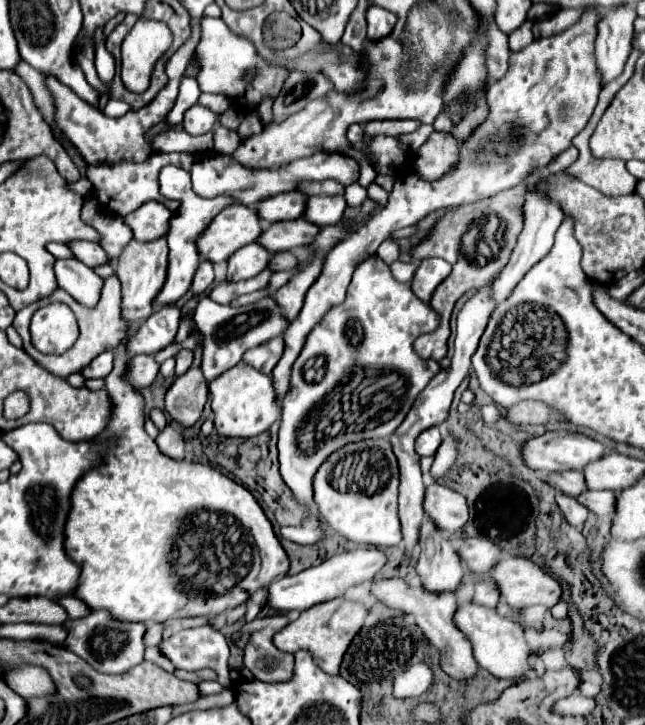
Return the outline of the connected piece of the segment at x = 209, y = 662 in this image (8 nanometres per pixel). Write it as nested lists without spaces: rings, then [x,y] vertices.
[[[200,626],[200,628],[188,628],[184,632],[172,634],[168,640],[162,640],[162,654],[182,670],[202,670],[210,668],[218,674],[218,682],[222,686],[230,686],[230,674],[228,674],[228,656],[230,646],[222,632]]]

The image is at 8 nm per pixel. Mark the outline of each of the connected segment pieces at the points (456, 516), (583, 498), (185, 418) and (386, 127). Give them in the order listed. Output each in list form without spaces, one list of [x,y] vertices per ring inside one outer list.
[[[442,484],[426,486],[422,508],[428,514],[428,518],[436,524],[436,528],[442,532],[454,534],[468,522],[466,500],[462,498],[462,494]]]
[[[586,490],[580,496],[576,496],[576,500],[598,516],[614,514],[614,492],[610,490]]]
[[[190,368],[182,376],[176,376],[166,394],[166,412],[182,426],[192,426],[202,416],[208,400],[208,382],[200,368]]]
[[[374,120],[364,124],[364,132],[370,136],[398,136],[418,130],[420,124],[418,120]]]

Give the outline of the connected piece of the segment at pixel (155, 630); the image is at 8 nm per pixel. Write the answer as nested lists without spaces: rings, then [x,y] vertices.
[[[150,624],[146,634],[144,634],[144,644],[146,648],[152,648],[152,646],[158,646],[160,640],[162,640],[162,628],[164,624]]]

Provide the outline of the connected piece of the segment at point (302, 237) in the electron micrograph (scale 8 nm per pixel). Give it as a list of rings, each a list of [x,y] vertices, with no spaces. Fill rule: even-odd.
[[[284,220],[270,224],[262,236],[256,240],[262,244],[268,252],[280,252],[280,250],[296,250],[302,246],[308,246],[314,240],[314,234],[318,234],[318,226],[304,220]]]

